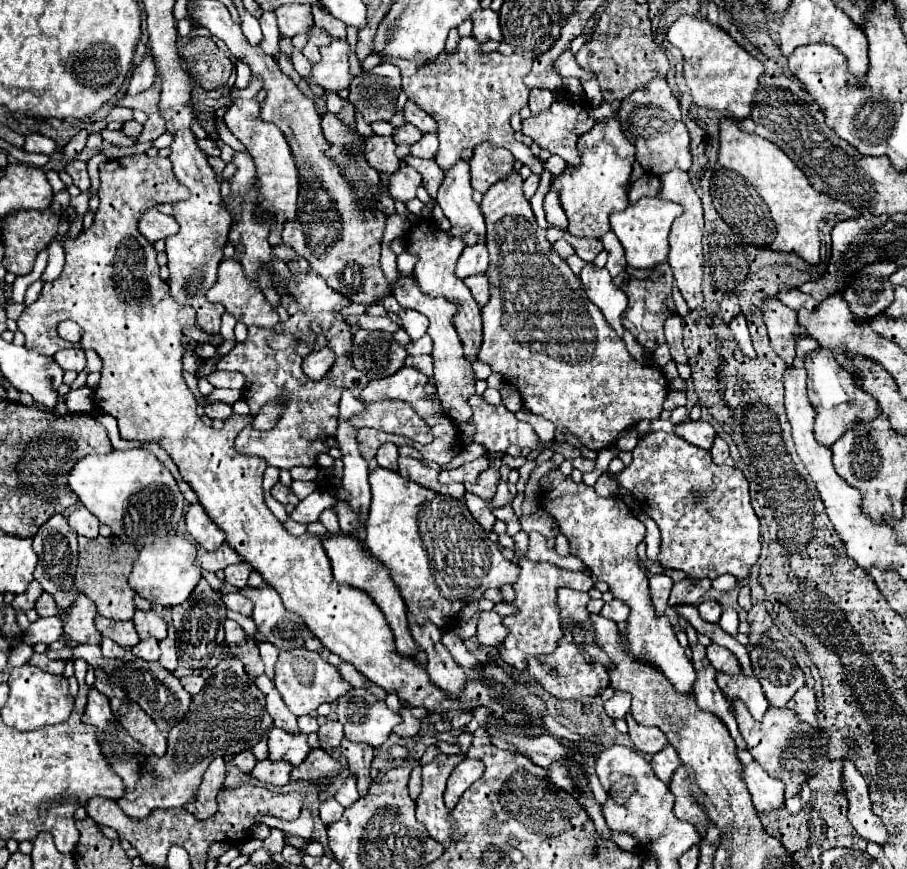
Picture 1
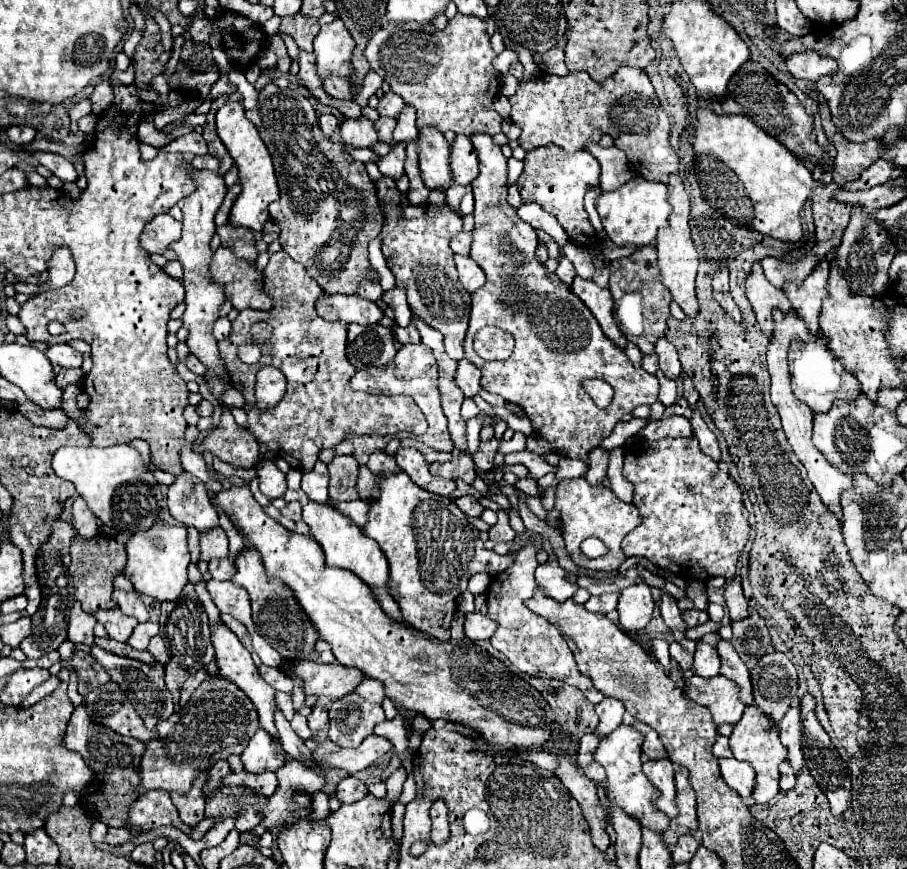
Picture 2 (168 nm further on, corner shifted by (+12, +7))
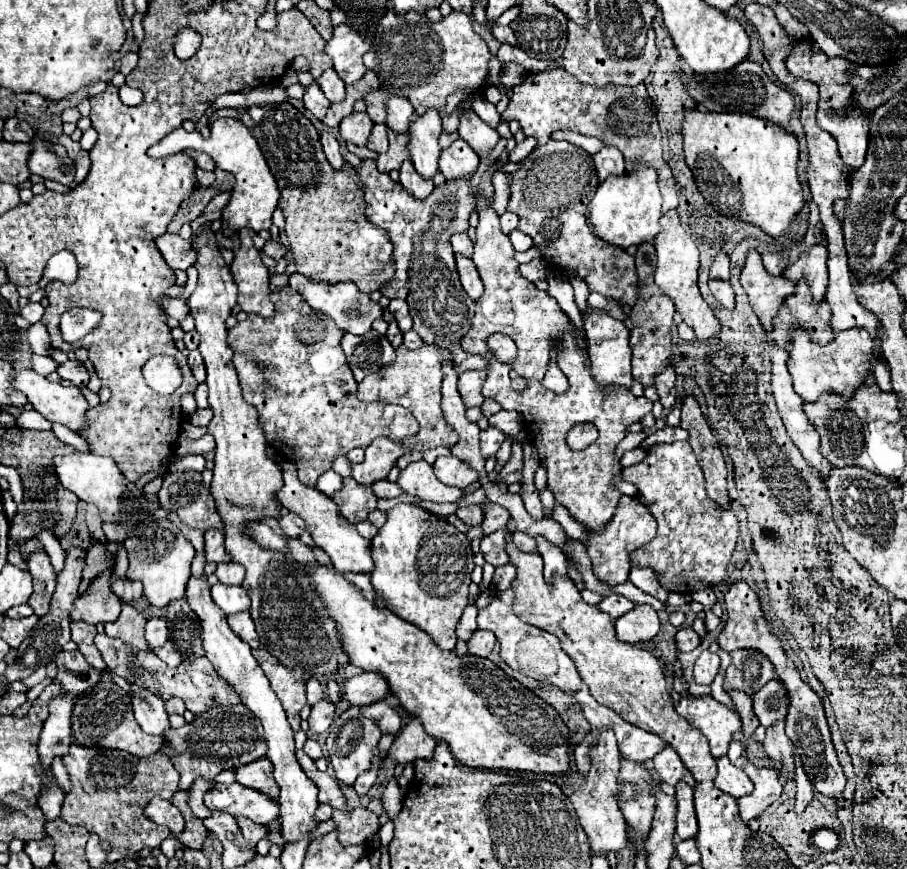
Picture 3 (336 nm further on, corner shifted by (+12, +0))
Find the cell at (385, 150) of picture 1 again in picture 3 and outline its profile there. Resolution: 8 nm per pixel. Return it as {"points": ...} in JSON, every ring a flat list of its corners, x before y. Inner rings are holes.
{"points":[[354,112,340,122,340,136,344,142,356,144,356,146,366,146,372,126,374,126,374,122,368,118,368,114]]}

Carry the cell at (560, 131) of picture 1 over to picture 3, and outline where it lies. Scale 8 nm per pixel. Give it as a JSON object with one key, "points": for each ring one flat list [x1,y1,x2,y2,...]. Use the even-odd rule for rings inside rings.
{"points":[[546,68,538,74,528,74,524,82,512,88,514,96,510,98,508,108,504,110,504,120,518,120,520,130,526,136,536,138,538,144,546,144,556,130,570,130,584,136,596,136,606,146,616,146,624,154,626,172,634,172,636,166,652,166,658,172,660,192,662,192,662,212,678,206,678,188,672,178,670,166,662,158,662,132,656,120,656,110,644,88,636,86,616,86,608,84,604,88,586,86,568,74,564,68]]}

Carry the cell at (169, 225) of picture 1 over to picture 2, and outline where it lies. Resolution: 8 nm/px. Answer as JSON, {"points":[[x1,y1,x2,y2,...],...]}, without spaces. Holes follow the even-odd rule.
{"points":[[158,215,152,219,146,227,144,233,140,235,140,245,148,253,164,253,170,249,170,245,180,239,182,235,182,223,176,221,172,215]]}

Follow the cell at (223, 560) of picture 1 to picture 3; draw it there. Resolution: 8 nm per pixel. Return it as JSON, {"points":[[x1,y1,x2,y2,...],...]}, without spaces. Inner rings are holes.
{"points":[[212,528,204,534,206,540,206,562,228,562,228,554,224,550,224,532]]}

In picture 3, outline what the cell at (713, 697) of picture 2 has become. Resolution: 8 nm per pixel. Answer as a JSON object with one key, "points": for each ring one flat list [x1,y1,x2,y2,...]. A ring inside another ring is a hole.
{"points":[[712,694,680,698,676,712,700,728,710,742,710,752,714,758,720,758,728,752,732,734,742,728,742,720,736,710,714,700]]}

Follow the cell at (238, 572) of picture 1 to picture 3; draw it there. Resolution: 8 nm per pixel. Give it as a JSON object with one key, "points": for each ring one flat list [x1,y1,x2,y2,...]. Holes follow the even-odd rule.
{"points":[[234,562,218,564,214,574,218,576,218,580,222,584,242,584,242,580,244,580,244,568,240,564,234,564]]}

